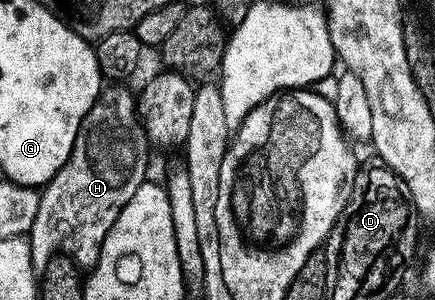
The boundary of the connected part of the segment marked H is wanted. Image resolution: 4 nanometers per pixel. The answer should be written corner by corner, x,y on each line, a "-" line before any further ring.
103,103
93,107
92,112
82,120
70,157
40,191
38,213
34,216
34,225
26,236
32,254
32,264
38,273
44,272
48,262
59,254
67,255
77,268
95,267
100,256
100,246
104,244
104,238
110,233
114,221
127,203
132,202
134,193
138,193
145,186
144,174
148,171
150,144
142,134
139,122
120,123
120,119
127,117
127,109
115,107
112,103

